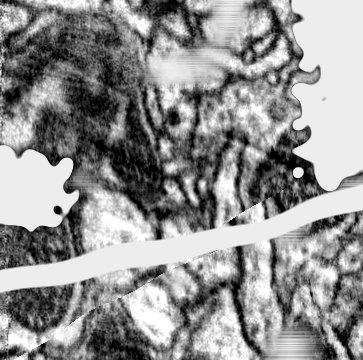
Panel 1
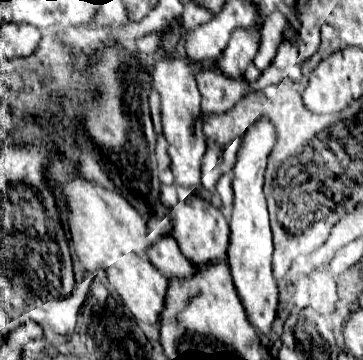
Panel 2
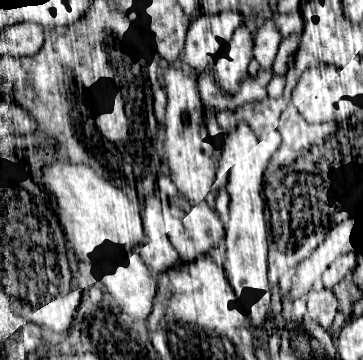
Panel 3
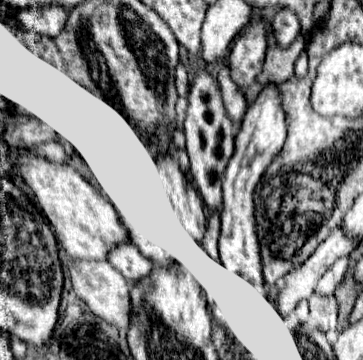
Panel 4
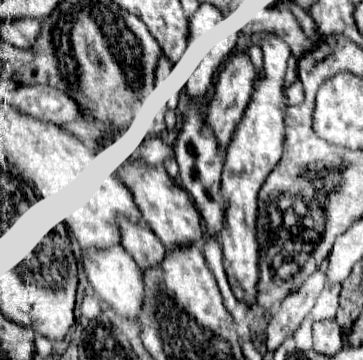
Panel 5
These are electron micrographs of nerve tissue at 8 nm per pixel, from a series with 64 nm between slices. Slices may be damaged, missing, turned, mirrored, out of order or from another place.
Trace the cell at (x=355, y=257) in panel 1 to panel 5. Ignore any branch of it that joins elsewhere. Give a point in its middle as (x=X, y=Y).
(x=325, y=308)

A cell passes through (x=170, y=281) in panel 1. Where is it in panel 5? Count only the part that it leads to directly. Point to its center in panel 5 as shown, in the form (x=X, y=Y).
(x=139, y=241)

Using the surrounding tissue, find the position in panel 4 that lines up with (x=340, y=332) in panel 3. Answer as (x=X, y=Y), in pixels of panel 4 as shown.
(x=339, y=332)

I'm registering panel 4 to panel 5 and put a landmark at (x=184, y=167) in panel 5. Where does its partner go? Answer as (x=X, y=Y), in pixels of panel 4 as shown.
(x=194, y=153)

